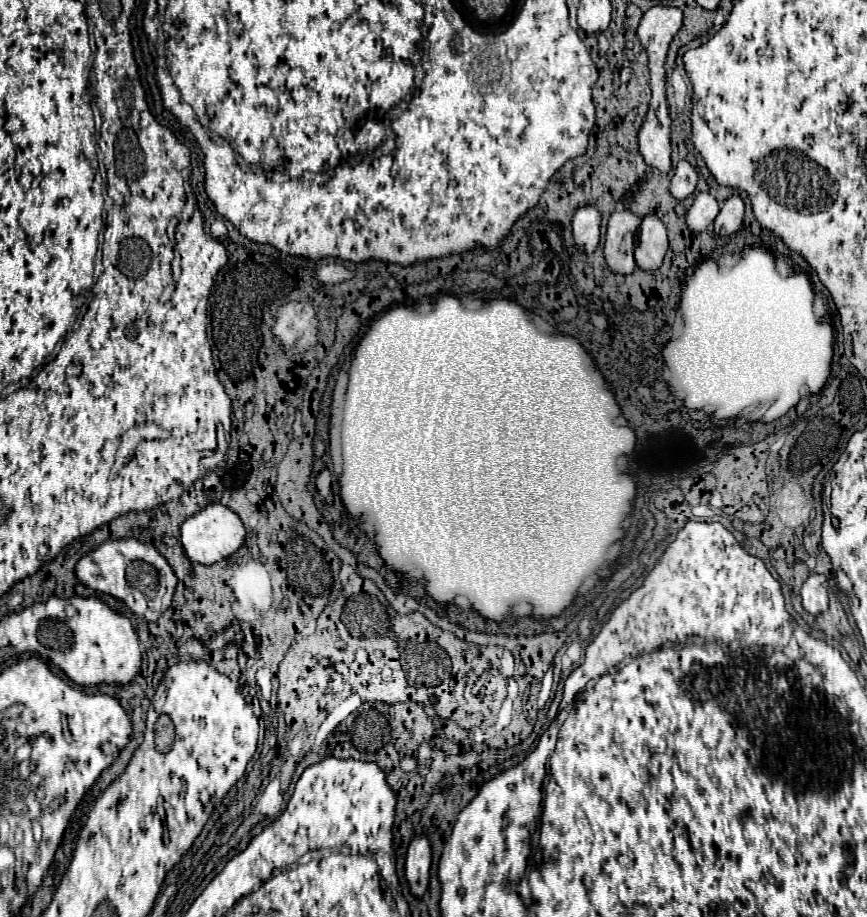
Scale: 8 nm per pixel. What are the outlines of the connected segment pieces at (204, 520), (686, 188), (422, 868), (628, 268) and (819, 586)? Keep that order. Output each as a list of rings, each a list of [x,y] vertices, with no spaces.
[[[208,504],[206,508],[202,508],[198,514],[186,518],[180,524],[180,538],[182,538],[182,546],[184,552],[190,560],[200,562],[200,564],[216,564],[224,558],[228,558],[230,554],[234,554],[242,542],[244,542],[244,526],[240,522],[240,518],[226,506],[222,504]]]
[[[680,160],[674,168],[674,178],[672,178],[672,184],[670,184],[670,194],[676,198],[676,200],[684,200],[688,196],[694,194],[698,186],[698,172],[696,168],[686,162],[686,160]]]
[[[416,836],[406,852],[406,862],[404,862],[404,874],[410,886],[410,892],[414,896],[424,896],[428,890],[428,878],[430,878],[430,862],[432,862],[432,852],[430,852],[430,842],[426,836]]]
[[[618,210],[608,220],[604,258],[608,268],[616,274],[632,274],[636,268],[634,246],[640,218],[630,210]]]
[[[810,574],[808,580],[802,584],[802,606],[812,616],[818,616],[828,610],[828,588],[826,578],[820,574]]]

